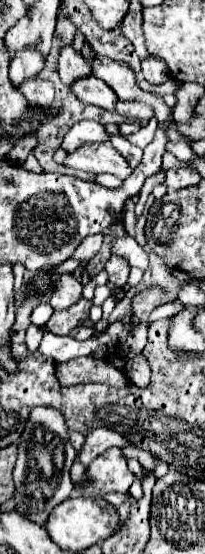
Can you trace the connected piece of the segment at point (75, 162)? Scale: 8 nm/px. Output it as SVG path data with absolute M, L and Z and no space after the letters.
M109 140L103 142L103 144L85 144L85 146L81 146L79 150L71 152L67 156L65 166L73 168L73 170L93 172L93 174L111 172L121 180L125 180L133 172L129 162L111 146Z

